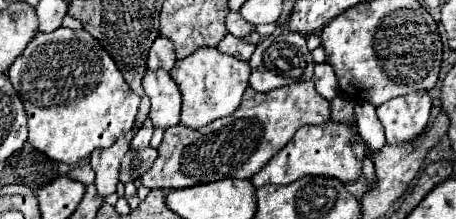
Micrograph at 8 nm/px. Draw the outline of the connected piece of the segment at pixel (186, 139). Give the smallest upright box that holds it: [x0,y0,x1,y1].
[140,80,330,188]

